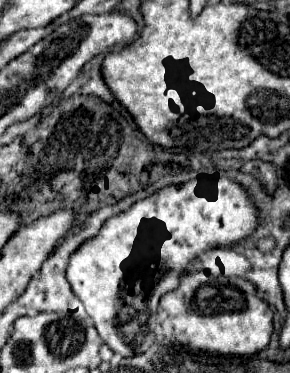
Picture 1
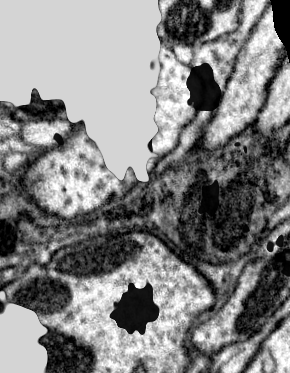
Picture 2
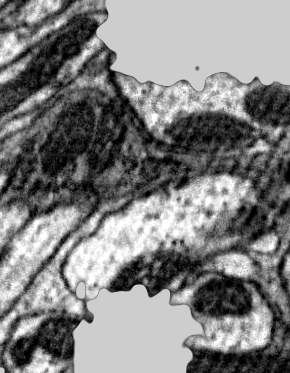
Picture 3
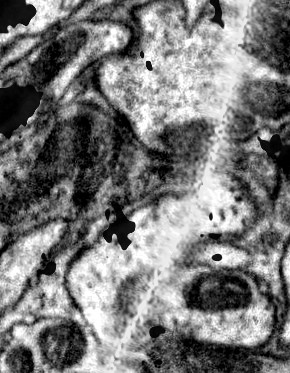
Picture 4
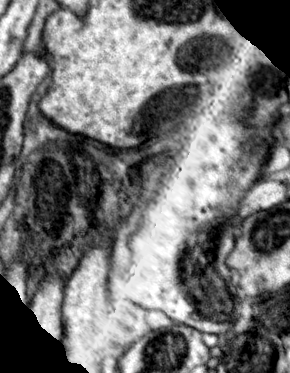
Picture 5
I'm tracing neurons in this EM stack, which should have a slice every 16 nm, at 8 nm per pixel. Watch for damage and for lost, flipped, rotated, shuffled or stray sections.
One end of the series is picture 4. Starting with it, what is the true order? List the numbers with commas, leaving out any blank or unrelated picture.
4, 1, 2, 5, 3

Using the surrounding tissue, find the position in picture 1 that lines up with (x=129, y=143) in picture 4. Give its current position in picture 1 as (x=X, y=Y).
(x=132, y=136)

